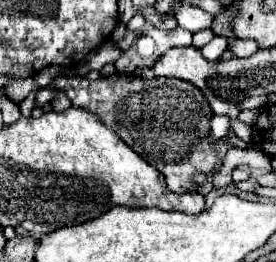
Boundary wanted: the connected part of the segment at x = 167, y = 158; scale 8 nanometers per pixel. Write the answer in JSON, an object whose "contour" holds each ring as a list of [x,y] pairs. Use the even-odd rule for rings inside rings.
{"contour":[[[114,72],[98,80],[66,78],[66,94],[72,106],[88,108],[106,126],[110,126],[136,154],[164,174],[172,192],[198,192],[194,174],[216,172],[220,168],[220,156],[216,144],[220,140],[210,138],[210,120],[214,116],[206,96],[192,84],[178,78],[142,78],[126,72]]]}

